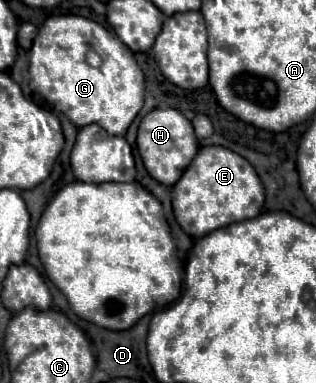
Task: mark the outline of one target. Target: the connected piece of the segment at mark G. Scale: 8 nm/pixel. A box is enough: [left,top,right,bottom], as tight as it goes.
[29,16,145,136]

